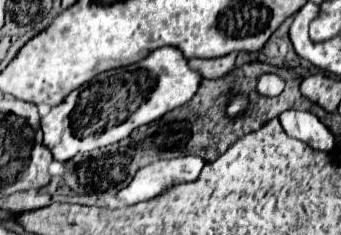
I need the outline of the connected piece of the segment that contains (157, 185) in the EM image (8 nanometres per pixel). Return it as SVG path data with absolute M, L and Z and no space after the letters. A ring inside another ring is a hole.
M181 156L173 160L157 160L153 164L143 166L133 182L121 190L117 196L125 200L127 204L145 202L149 198L155 198L157 194L165 192L169 186L177 186L181 182L197 180L201 168L205 162L197 156Z

